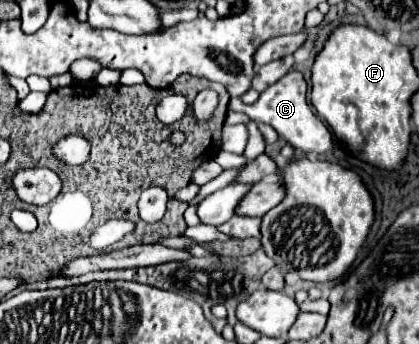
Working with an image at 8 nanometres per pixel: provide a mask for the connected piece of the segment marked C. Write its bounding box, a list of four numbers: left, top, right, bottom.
[229,71,335,155]

